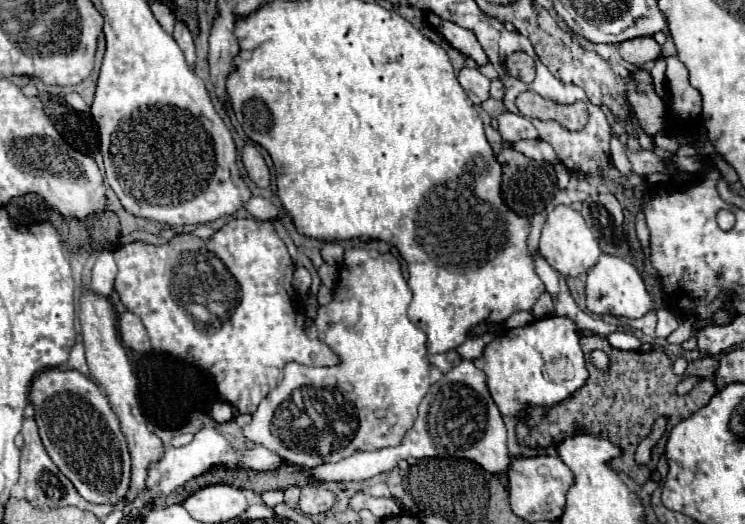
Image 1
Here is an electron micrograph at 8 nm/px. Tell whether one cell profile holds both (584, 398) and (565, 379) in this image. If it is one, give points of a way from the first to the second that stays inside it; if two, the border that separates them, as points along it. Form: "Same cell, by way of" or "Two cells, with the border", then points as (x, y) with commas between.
Two cells, with the border (537, 407), (550, 411), (554, 406), (568, 401), (568, 398), (571, 398), (582, 386), (586, 385), (589, 372), (586, 368), (586, 357), (580, 343)

